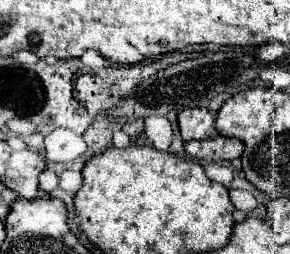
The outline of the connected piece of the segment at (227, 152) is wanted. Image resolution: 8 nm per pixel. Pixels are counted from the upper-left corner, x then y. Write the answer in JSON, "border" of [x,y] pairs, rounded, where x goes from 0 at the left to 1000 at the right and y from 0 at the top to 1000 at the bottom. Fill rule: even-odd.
{"border":[[[755,531],[714,555],[652,555],[638,563],[638,594],[659,618],[700,634],[803,634],[838,602],[838,563],[824,547],[790,547]]]}

